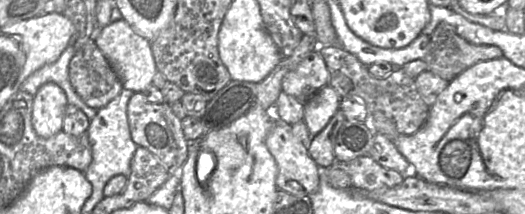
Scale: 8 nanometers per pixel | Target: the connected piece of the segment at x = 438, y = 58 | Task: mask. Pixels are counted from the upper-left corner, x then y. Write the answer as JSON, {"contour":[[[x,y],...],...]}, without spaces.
{"contour":[[[440,23],[432,35],[424,61],[427,70],[450,82],[478,62],[501,57],[503,52],[499,47],[472,44],[450,25]]]}

